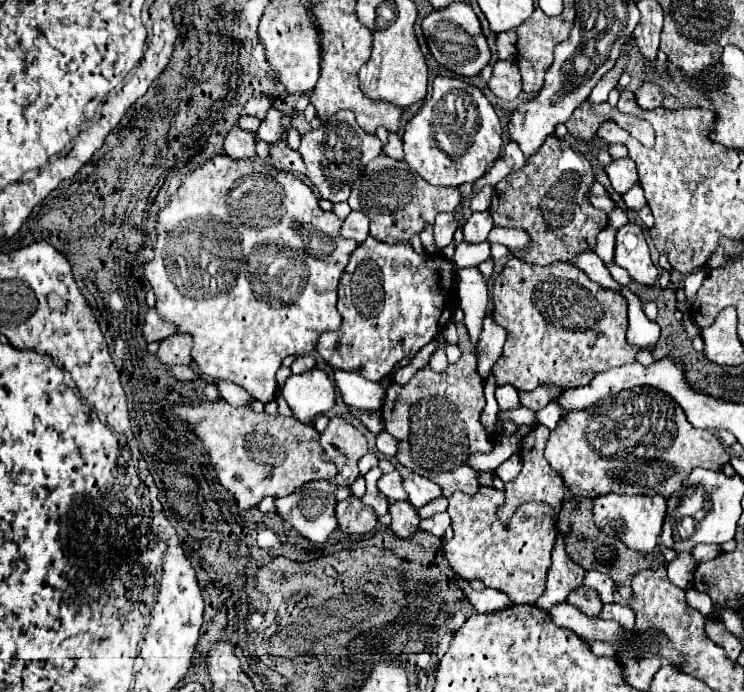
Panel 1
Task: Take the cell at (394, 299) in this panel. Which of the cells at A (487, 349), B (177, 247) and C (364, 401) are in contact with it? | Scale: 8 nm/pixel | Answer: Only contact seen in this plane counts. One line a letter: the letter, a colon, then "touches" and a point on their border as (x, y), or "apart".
A: apart
B: touches (336, 301)
C: touches (357, 373)

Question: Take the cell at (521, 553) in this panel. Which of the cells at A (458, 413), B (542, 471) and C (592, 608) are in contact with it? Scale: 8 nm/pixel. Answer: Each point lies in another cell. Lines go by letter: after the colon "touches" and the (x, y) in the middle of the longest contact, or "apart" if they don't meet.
A: touches (464, 493)
B: touches (520, 506)
C: apart

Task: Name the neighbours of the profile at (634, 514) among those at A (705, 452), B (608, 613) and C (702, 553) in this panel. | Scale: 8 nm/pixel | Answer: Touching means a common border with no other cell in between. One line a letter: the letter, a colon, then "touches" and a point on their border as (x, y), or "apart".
A: touches (632, 494)
B: apart
C: apart

